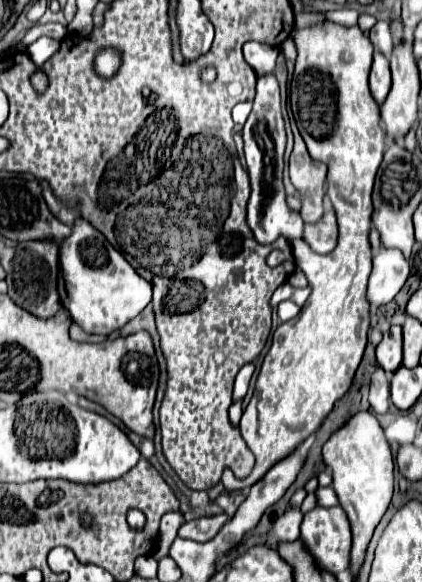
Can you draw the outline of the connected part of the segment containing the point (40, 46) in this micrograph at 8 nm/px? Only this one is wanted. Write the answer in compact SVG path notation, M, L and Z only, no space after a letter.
M42 36L34 44L30 44L26 50L28 50L28 56L40 66L40 64L44 64L58 50L58 42L48 38L48 36Z

